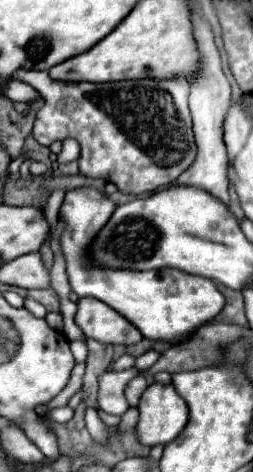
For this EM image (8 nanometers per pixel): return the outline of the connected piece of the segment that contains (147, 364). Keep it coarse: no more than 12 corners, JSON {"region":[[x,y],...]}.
{"region":[[147,350],[137,358],[135,366],[139,370],[151,368],[161,354]]}

